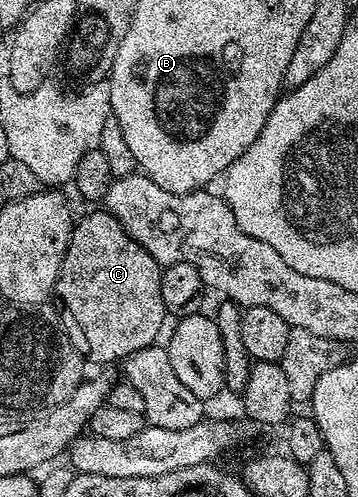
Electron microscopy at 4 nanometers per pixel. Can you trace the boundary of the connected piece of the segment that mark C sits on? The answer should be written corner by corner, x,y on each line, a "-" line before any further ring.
99,210
75,220
54,292
54,299
60,302
59,314
62,316
64,333
76,352
89,364
112,363
115,359
123,361
138,349
153,346
159,340
156,338
166,320
160,284
161,264
156,263
154,257
150,257
150,253
138,245
138,241
128,236
126,229
122,229
120,222
110,212

